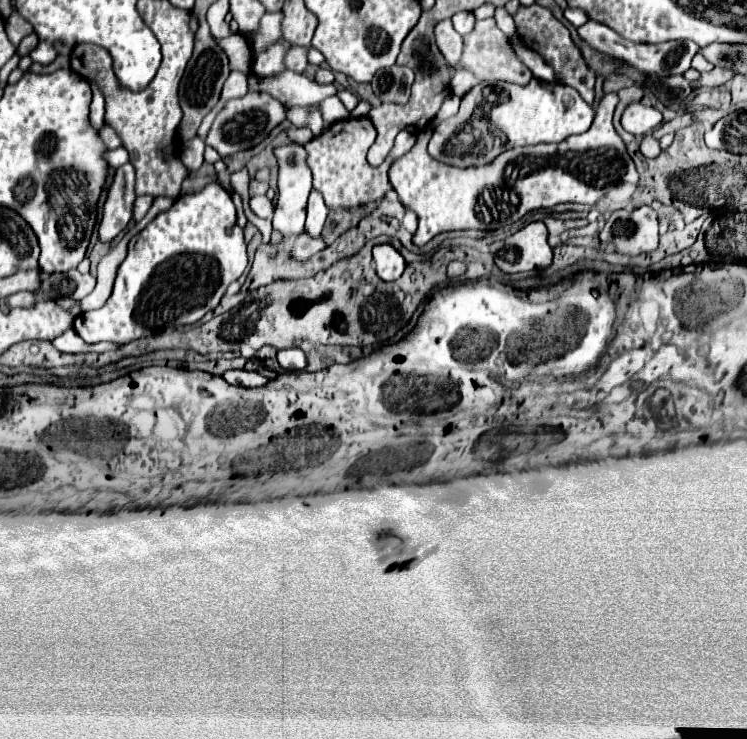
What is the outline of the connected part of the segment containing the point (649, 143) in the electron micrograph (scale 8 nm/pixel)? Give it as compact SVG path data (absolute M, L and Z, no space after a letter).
M645 134L645 136L643 136L639 148L641 148L641 154L647 156L647 158L655 158L655 156L659 156L659 152L661 152L659 142L657 142L651 134Z

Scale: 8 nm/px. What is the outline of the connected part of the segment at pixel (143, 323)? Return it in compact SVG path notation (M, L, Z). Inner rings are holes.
M209 184L199 194L179 196L169 210L155 216L155 220L151 220L147 228L133 238L127 250L127 258L119 266L111 298L103 308L79 314L75 318L75 330L89 344L105 340L127 344L137 338L159 334L165 328L195 324L205 316L205 312L213 310L219 304L227 286L237 280L245 268L247 244L243 240L243 230L237 226L231 196L221 186Z

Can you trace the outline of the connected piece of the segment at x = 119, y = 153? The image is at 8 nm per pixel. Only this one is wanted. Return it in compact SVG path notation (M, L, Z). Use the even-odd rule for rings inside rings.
M113 148L113 150L105 150L103 152L103 160L111 166L111 168L117 168L119 164L123 166L125 162L129 162L129 156L123 148Z

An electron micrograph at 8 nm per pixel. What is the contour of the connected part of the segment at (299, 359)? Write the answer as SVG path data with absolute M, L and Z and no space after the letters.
M289 348L289 350L279 350L277 352L277 362L285 370L303 370L307 366L305 354L301 348Z

